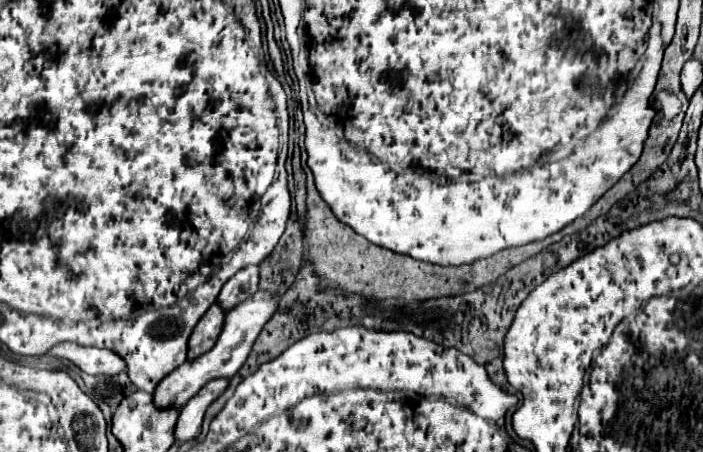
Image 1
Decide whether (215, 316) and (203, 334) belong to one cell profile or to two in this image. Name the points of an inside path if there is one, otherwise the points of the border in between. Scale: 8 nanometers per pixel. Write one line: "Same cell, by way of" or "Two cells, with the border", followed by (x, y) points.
Same cell, by way of (209, 326)

